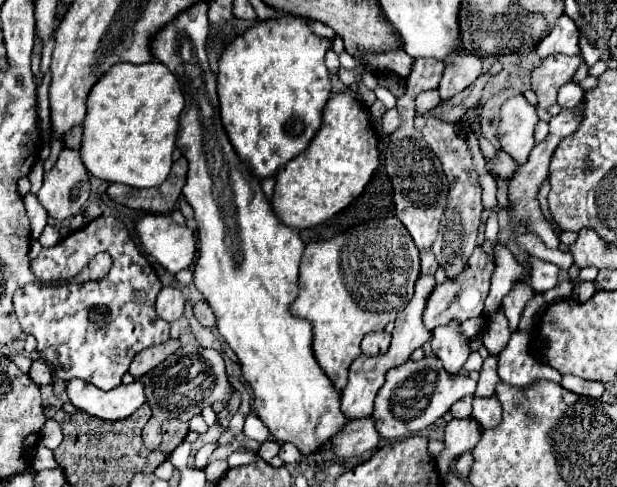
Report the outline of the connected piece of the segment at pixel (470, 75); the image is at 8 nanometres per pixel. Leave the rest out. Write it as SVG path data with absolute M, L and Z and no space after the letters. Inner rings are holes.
M461 54L445 64L445 74L439 84L441 100L449 100L463 92L481 74L481 58L475 54Z

